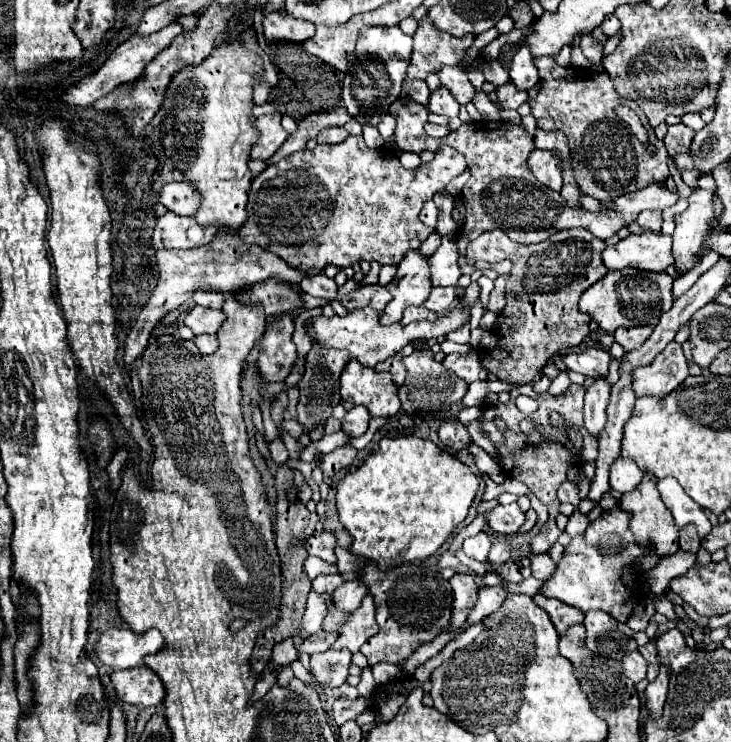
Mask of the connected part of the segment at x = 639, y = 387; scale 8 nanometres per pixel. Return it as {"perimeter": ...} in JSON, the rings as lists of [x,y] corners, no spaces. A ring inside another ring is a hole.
{"perimeter":[[[677,342],[667,344],[667,348],[653,360],[653,364],[639,366],[631,374],[635,396],[651,396],[665,398],[671,390],[675,390],[689,374],[689,366],[685,362],[683,350]]]}

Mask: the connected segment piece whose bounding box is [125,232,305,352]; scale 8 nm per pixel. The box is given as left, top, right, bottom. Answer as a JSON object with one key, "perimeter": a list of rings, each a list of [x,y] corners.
{"perimeter":[[[219,232],[211,244],[205,244],[203,248],[191,248],[191,250],[159,250],[155,254],[157,258],[157,272],[159,280],[155,290],[151,292],[147,304],[137,314],[129,334],[127,344],[135,344],[135,348],[141,348],[141,352],[147,346],[149,334],[155,328],[155,324],[171,310],[181,308],[187,300],[191,300],[193,292],[197,290],[213,290],[213,292],[239,292],[245,290],[261,280],[267,278],[279,278],[291,286],[297,286],[305,274],[297,268],[291,268],[285,260],[279,260],[273,252],[267,252],[265,248],[259,248],[257,244],[243,244],[237,234]]]}

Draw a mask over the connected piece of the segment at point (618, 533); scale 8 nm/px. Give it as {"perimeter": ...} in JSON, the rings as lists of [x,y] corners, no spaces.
{"perimeter":[[[613,508],[609,512],[603,512],[593,524],[589,524],[583,536],[571,540],[561,562],[557,564],[557,570],[545,582],[541,594],[571,604],[581,612],[603,610],[615,616],[619,622],[625,622],[633,612],[637,596],[629,592],[635,592],[639,582],[639,576],[633,570],[633,562],[645,554],[651,552],[639,546],[629,532],[629,514],[621,508]]]}

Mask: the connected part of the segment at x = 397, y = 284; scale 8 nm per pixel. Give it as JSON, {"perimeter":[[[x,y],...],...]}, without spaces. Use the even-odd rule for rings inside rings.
{"perimeter":[[[417,250],[407,252],[397,268],[399,272],[395,274],[395,280],[385,286],[393,294],[393,300],[381,312],[379,324],[383,326],[399,322],[407,306],[421,306],[431,290],[427,258],[421,256]]]}

